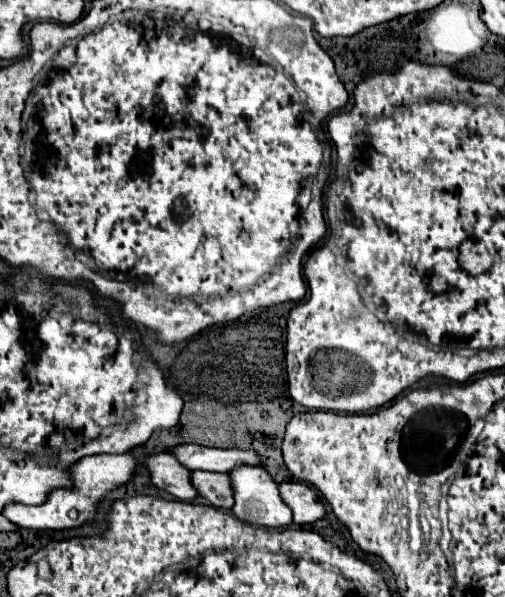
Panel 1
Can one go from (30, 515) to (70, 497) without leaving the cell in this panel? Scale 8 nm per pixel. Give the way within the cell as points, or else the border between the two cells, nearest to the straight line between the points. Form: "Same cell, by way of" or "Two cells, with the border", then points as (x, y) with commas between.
Same cell, by way of (55, 522), (62, 516)

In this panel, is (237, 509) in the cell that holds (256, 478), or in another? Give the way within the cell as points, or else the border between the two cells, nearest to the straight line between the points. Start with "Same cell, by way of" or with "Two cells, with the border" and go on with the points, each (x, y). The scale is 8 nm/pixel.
Same cell, by way of (243, 495)

